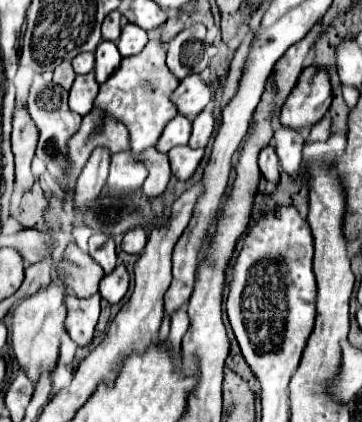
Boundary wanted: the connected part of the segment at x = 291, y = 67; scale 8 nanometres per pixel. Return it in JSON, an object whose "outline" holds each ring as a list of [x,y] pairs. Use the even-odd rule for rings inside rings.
{"outline":[[[317,22],[309,34],[299,40],[297,44],[293,44],[285,56],[279,60],[277,64],[277,70],[275,70],[275,84],[277,84],[277,110],[275,110],[275,118],[273,122],[277,124],[277,112],[279,112],[279,106],[285,102],[285,98],[289,96],[289,92],[293,90],[295,82],[297,82],[297,76],[301,74],[303,70],[303,62],[311,50],[311,46],[315,44],[315,40],[319,38],[321,34],[321,22]]]}

